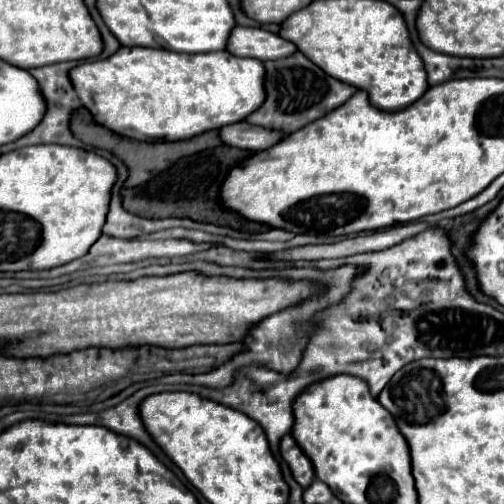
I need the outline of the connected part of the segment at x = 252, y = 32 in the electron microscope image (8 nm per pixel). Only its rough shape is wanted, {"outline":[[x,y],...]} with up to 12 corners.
{"outline":[[233,28],[225,50],[235,56],[275,60],[295,44],[263,28]]}

